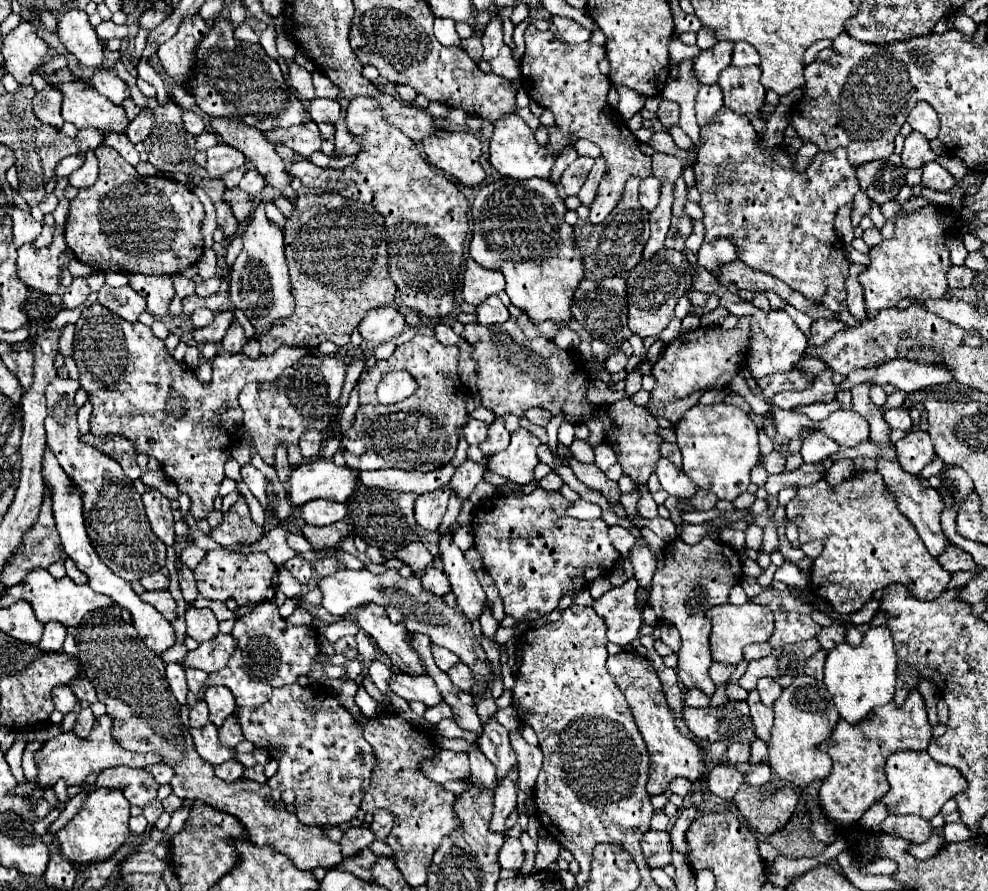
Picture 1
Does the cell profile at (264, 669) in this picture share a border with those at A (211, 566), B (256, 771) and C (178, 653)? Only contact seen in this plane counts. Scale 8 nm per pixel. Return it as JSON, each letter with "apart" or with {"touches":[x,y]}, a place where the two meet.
{"A":{"touches":[264,601]},"B":"apart","C":"apart"}

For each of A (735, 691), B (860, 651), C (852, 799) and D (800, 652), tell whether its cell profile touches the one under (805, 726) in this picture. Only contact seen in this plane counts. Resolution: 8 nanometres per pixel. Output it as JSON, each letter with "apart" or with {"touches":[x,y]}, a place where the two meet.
{"A":"apart","B":{"touches":[831,699]},"C":{"touches":[831,765]},"D":{"touches":[793,680]}}

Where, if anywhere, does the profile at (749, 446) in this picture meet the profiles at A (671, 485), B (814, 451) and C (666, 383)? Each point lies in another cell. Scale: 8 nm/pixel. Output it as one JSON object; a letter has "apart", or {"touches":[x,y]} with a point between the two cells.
{"A":{"touches":[690,478]},"B":"apart","C":{"touches":[686,411]}}

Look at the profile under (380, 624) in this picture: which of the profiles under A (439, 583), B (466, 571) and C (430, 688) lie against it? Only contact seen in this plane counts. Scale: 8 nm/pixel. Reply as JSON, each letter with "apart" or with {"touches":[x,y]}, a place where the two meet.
{"A":"apart","B":"apart","C":{"touches":[409,674]}}

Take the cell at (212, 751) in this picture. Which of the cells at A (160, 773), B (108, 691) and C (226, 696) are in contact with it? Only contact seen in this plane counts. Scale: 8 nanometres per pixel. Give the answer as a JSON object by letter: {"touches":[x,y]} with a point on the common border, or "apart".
{"A":"apart","B":{"touches":[197,751]},"C":{"touches":[214,725]}}

